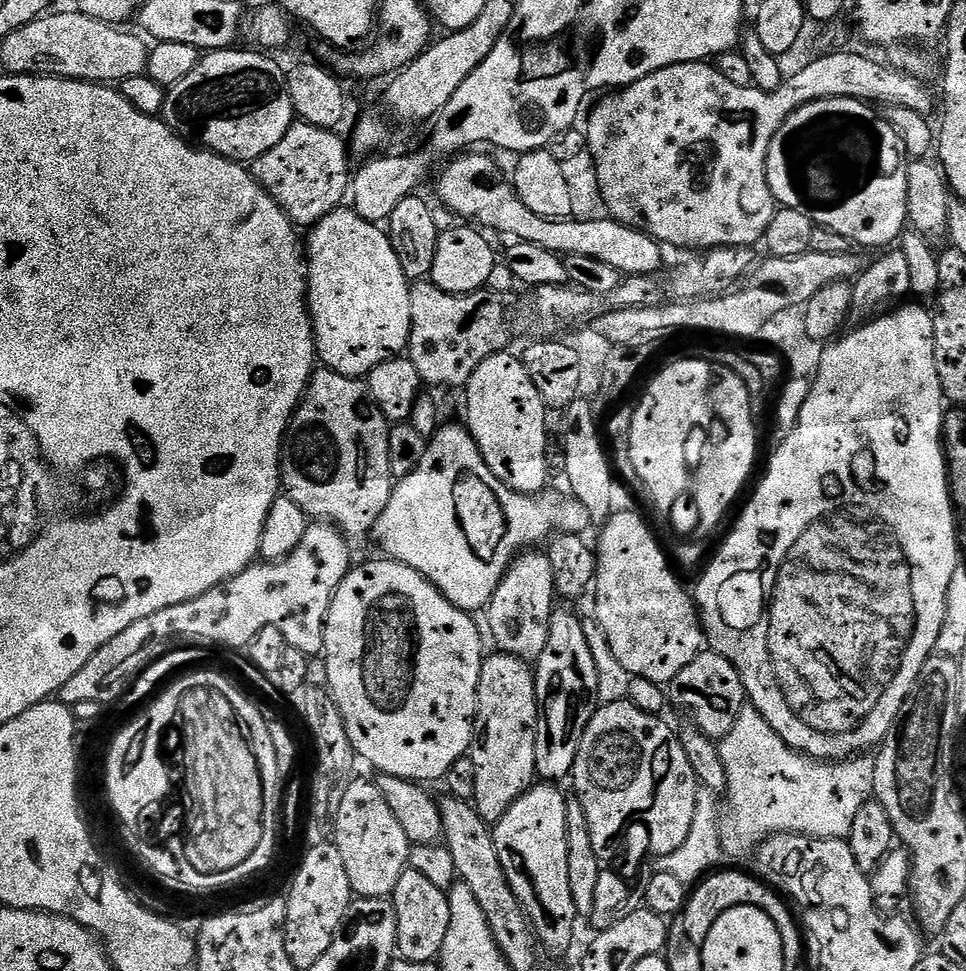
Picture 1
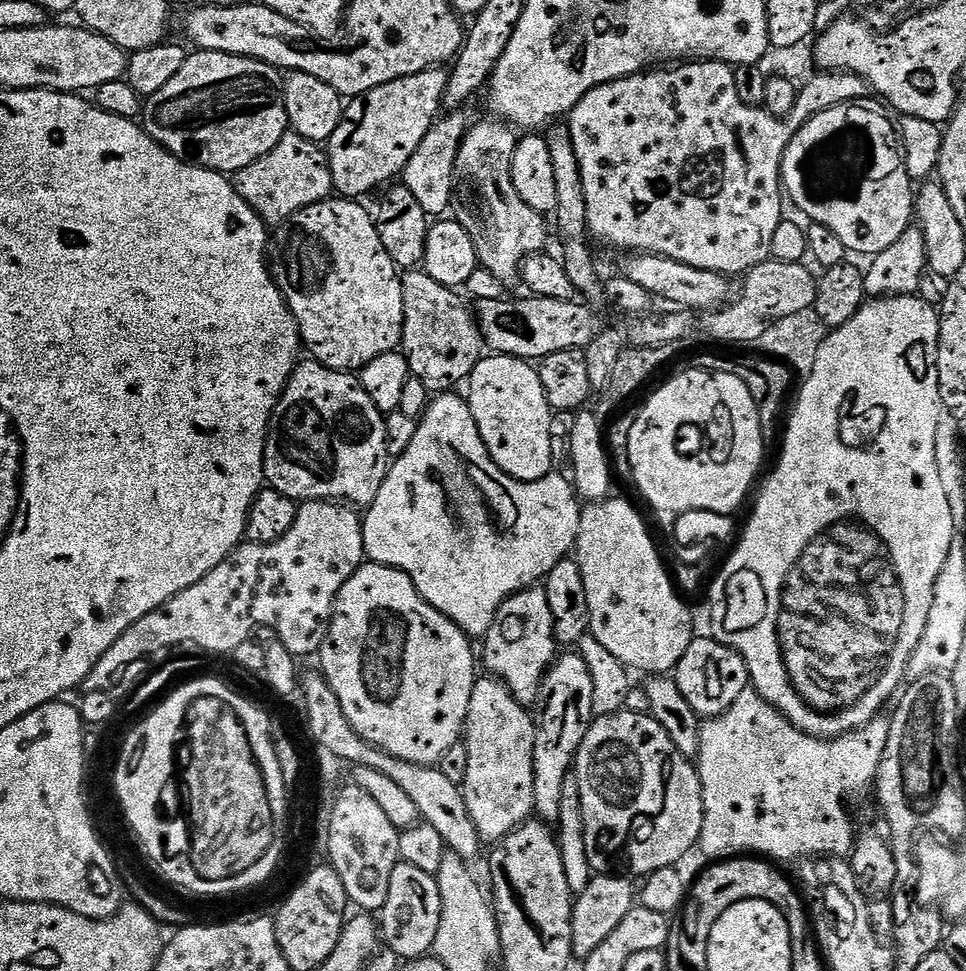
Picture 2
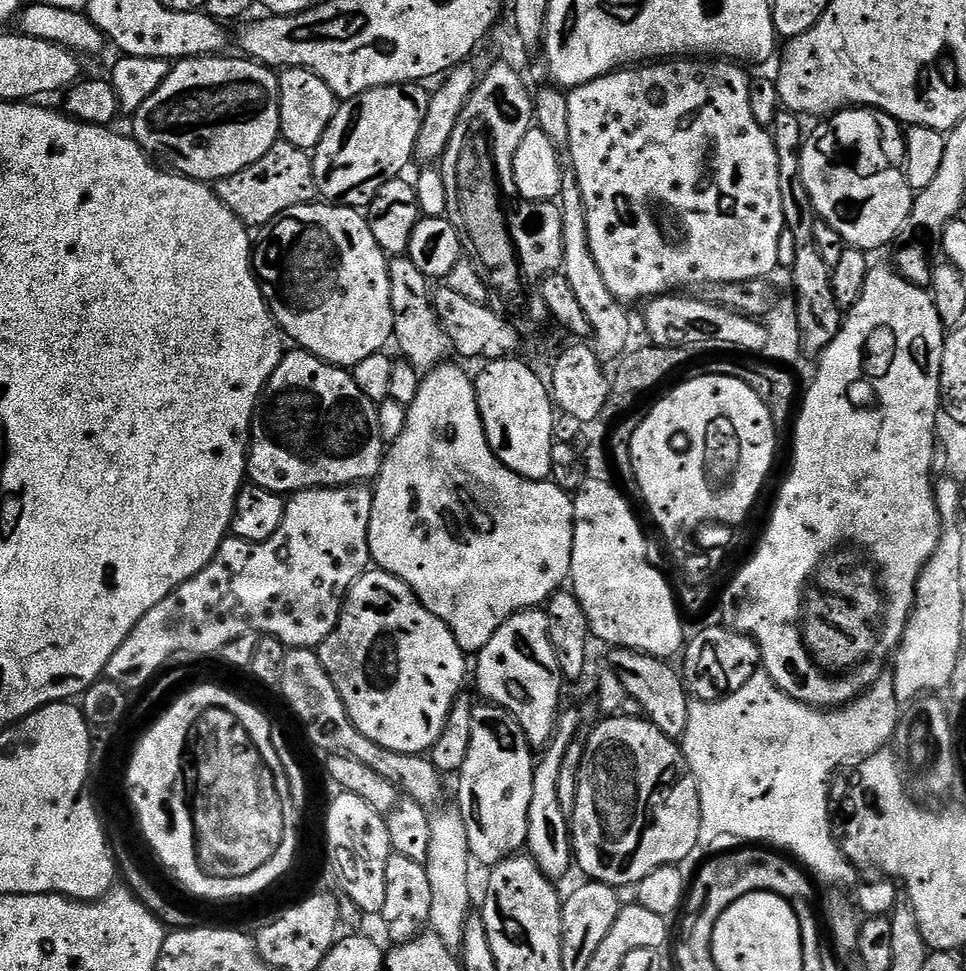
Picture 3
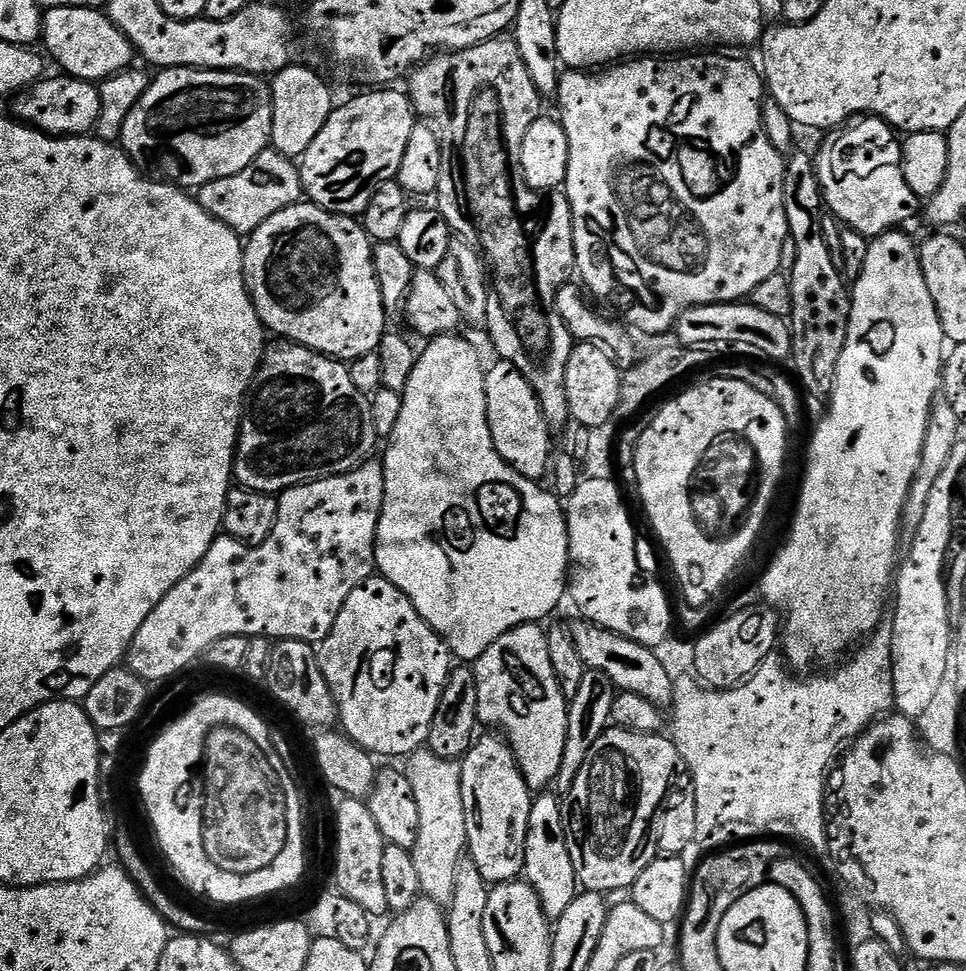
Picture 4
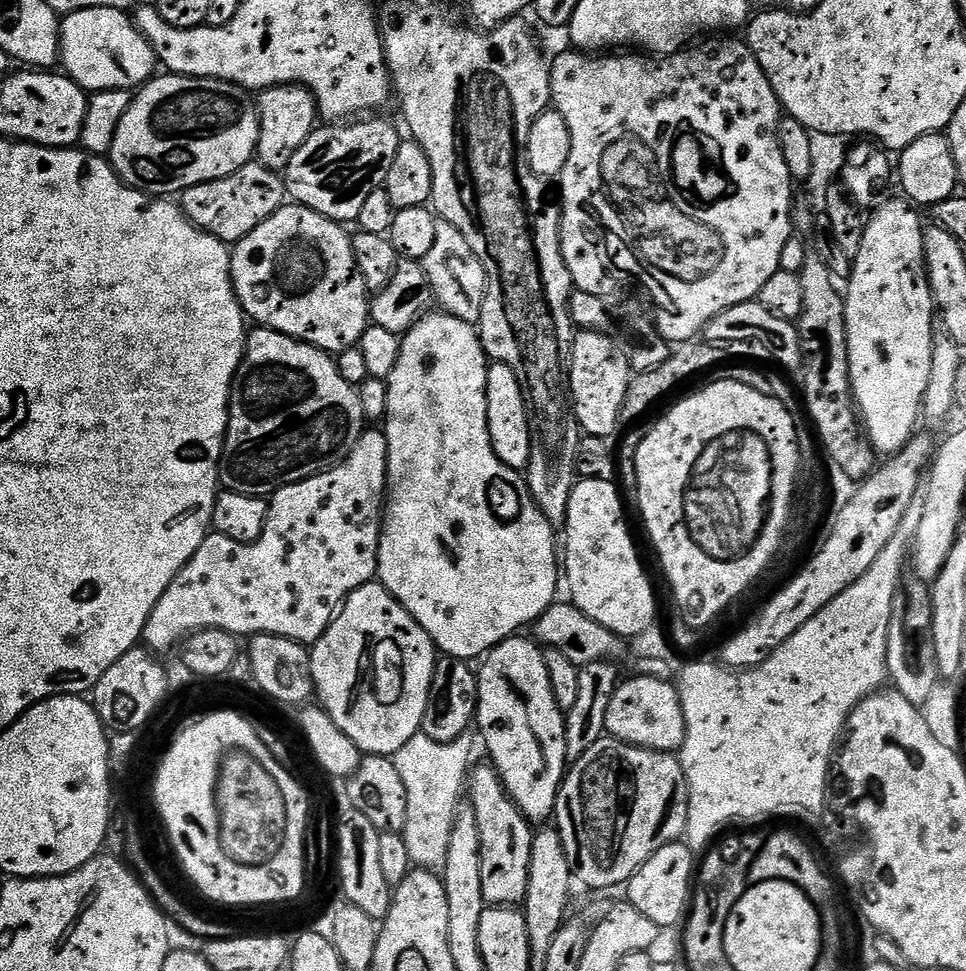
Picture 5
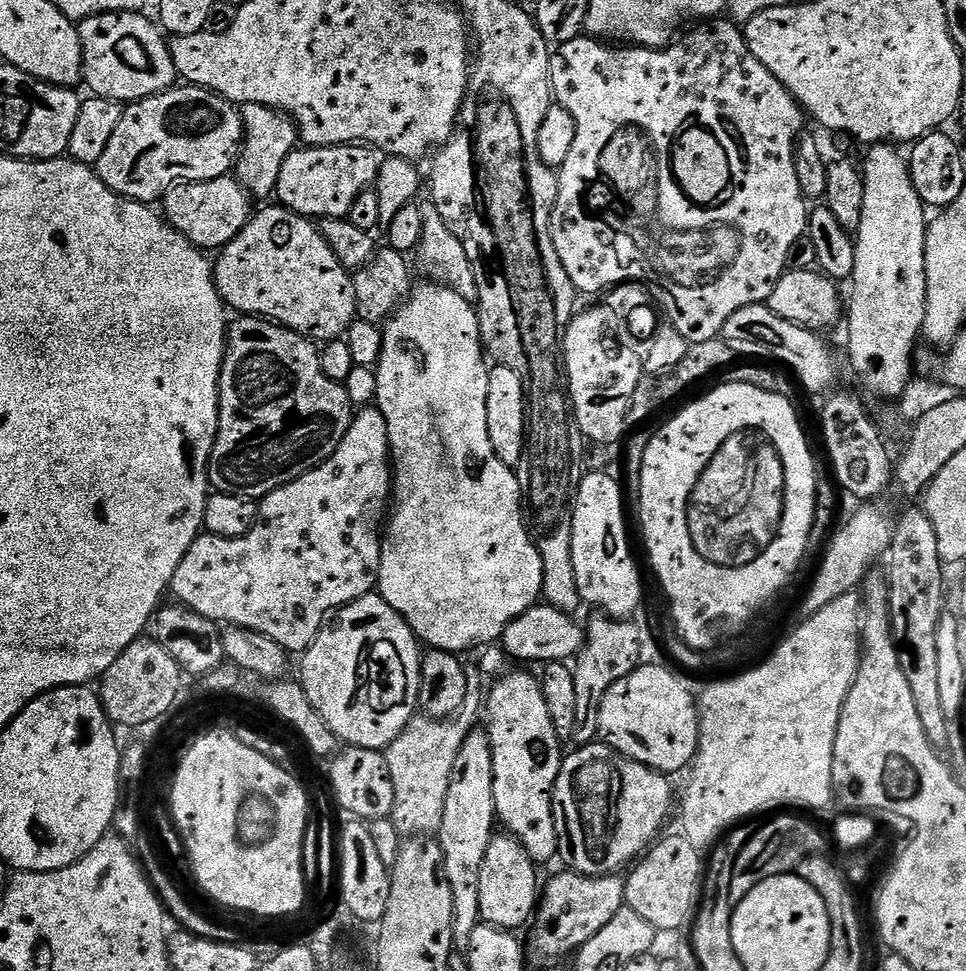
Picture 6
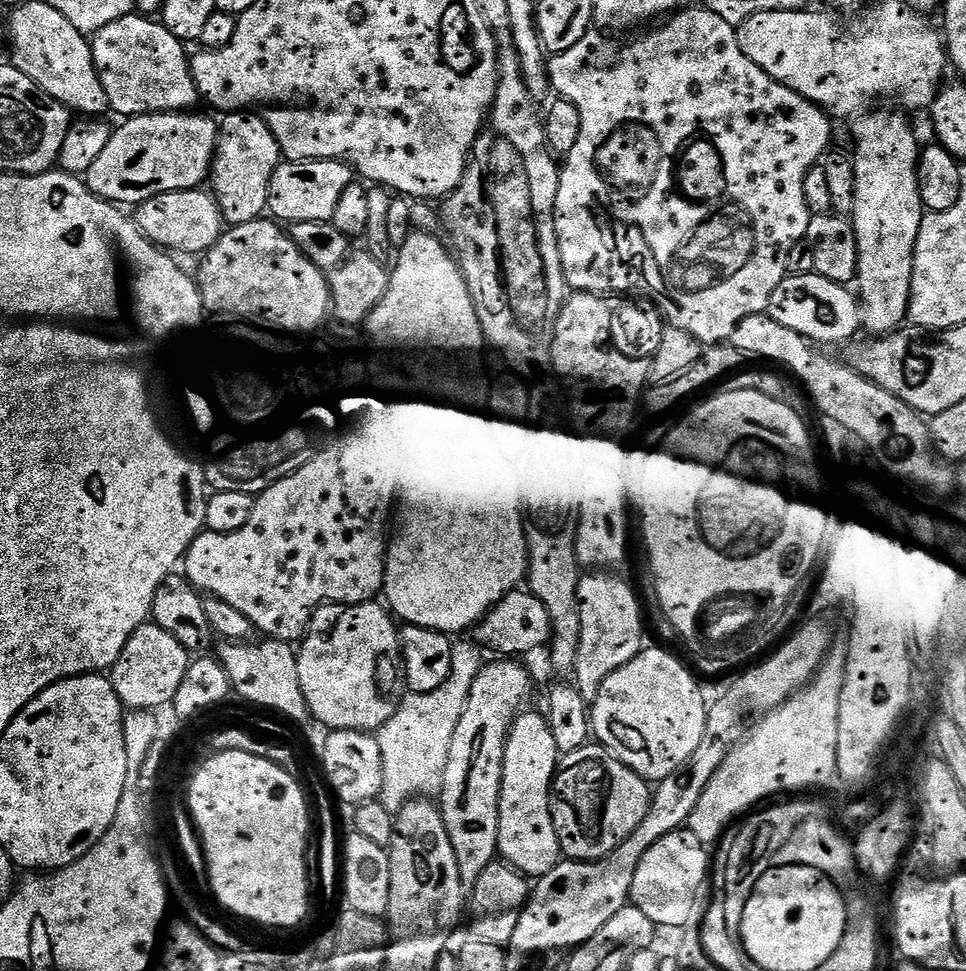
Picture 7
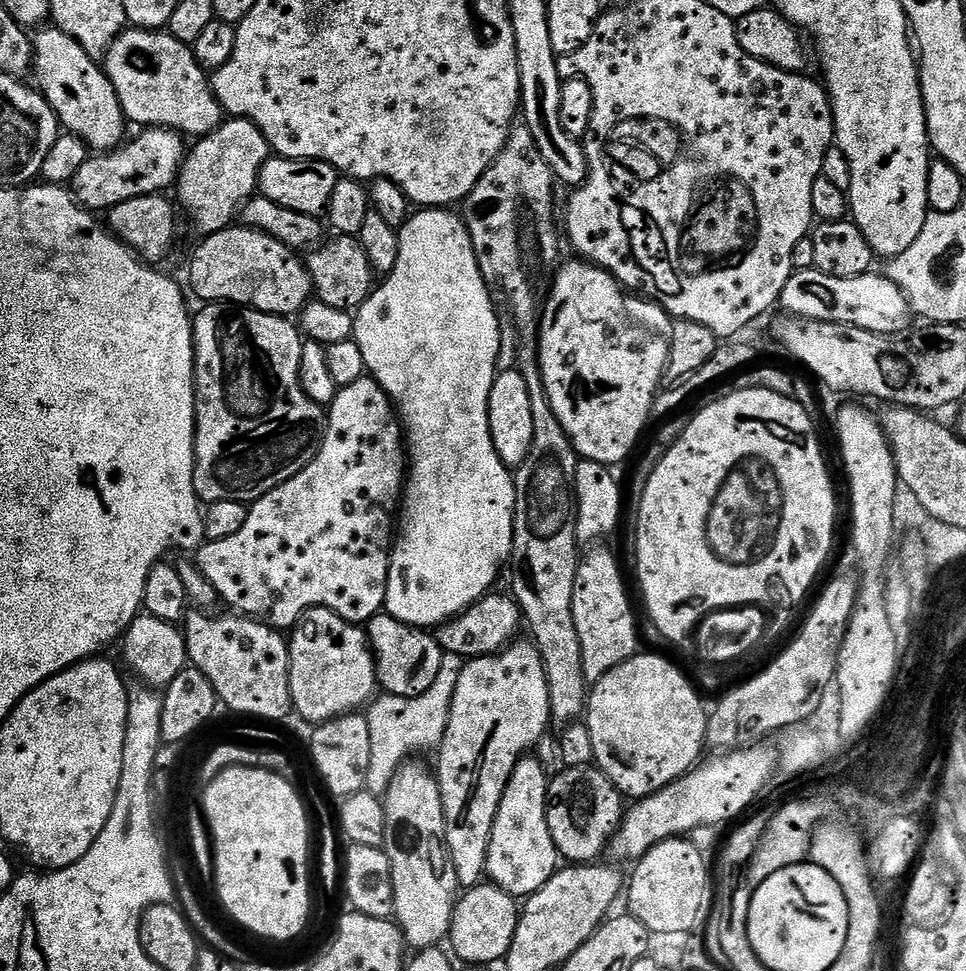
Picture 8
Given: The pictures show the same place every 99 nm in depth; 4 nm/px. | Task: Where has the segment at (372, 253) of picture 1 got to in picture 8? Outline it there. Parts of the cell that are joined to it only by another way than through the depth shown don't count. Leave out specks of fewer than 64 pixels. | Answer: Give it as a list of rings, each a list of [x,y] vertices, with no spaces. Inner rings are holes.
[[[229,226],[212,236],[203,237],[199,242],[201,244],[197,246],[196,253],[192,256],[192,265],[188,268],[188,280],[192,283],[193,290],[201,296],[201,301],[257,308],[258,311],[268,312],[271,316],[292,318],[313,299],[312,278],[308,275],[305,263],[291,248],[282,246],[282,242],[243,226]]]

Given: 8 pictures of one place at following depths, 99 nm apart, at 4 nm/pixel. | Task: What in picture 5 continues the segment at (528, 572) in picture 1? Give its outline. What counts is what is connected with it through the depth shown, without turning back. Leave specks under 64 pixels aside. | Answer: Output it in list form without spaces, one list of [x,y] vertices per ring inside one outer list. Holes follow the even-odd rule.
[[[524,634],[511,636],[508,640],[503,640],[497,648],[493,648],[487,656],[483,657],[481,668],[478,668],[478,679],[476,681],[476,689],[478,690],[478,698],[476,699],[476,719],[475,723],[480,724],[480,732],[478,731],[479,739],[482,744],[488,747],[487,759],[490,761],[493,768],[496,769],[500,776],[500,781],[504,783],[504,789],[508,792],[508,797],[518,806],[518,810],[526,817],[533,825],[540,826],[545,822],[553,819],[556,811],[556,799],[560,793],[560,785],[564,783],[566,769],[569,767],[568,751],[566,750],[566,723],[565,713],[560,711],[558,702],[554,698],[554,690],[550,686],[550,674],[546,670],[546,662],[544,661],[544,648],[537,644],[535,639],[524,637]]]

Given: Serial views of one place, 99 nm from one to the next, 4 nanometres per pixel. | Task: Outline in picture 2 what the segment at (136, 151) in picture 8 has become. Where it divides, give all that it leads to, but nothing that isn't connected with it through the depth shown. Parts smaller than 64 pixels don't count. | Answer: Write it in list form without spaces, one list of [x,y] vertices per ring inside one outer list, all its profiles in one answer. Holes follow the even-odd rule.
[[[193,51],[186,58],[182,70],[158,90],[158,94],[144,100],[142,126],[170,154],[189,164],[213,168],[215,172],[235,174],[250,162],[264,156],[289,131],[284,105],[284,82],[281,69],[271,68],[261,60],[245,56],[231,56],[225,52]]]

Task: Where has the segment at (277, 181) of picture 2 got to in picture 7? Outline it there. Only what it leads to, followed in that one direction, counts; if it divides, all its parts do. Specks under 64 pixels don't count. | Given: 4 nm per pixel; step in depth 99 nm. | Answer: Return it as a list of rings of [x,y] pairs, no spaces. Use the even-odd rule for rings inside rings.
[[[203,187],[186,190],[170,190],[142,202],[135,209],[136,225],[159,248],[173,253],[185,252],[188,256],[199,257],[208,252],[226,231],[226,221],[215,196]]]

